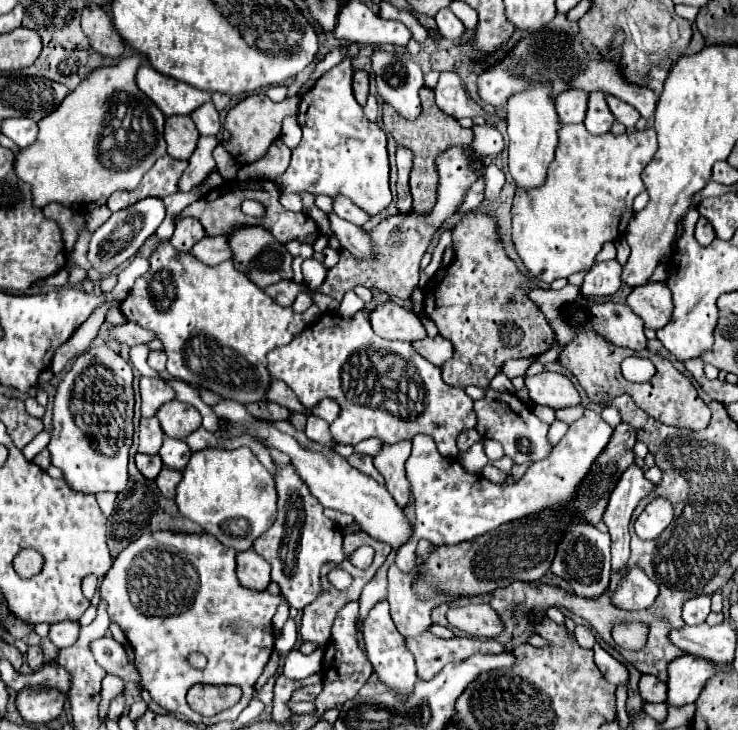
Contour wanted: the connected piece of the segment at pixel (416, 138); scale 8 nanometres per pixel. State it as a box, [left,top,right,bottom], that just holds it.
[384,88,474,214]

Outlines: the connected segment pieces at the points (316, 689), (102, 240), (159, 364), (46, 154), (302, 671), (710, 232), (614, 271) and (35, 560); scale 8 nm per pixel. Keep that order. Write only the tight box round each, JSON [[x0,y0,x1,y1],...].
[[292,684,322,702],[88,198,166,274],[148,350,166,372],[14,54,166,212],[282,648,322,680],[694,216,716,246],[580,260,620,298],[13,549,44,578]]

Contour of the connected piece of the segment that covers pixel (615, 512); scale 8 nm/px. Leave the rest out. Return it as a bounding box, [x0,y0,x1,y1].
[602,464,656,572]

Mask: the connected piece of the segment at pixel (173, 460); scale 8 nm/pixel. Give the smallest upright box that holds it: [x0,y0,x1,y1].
[160,438,190,470]

